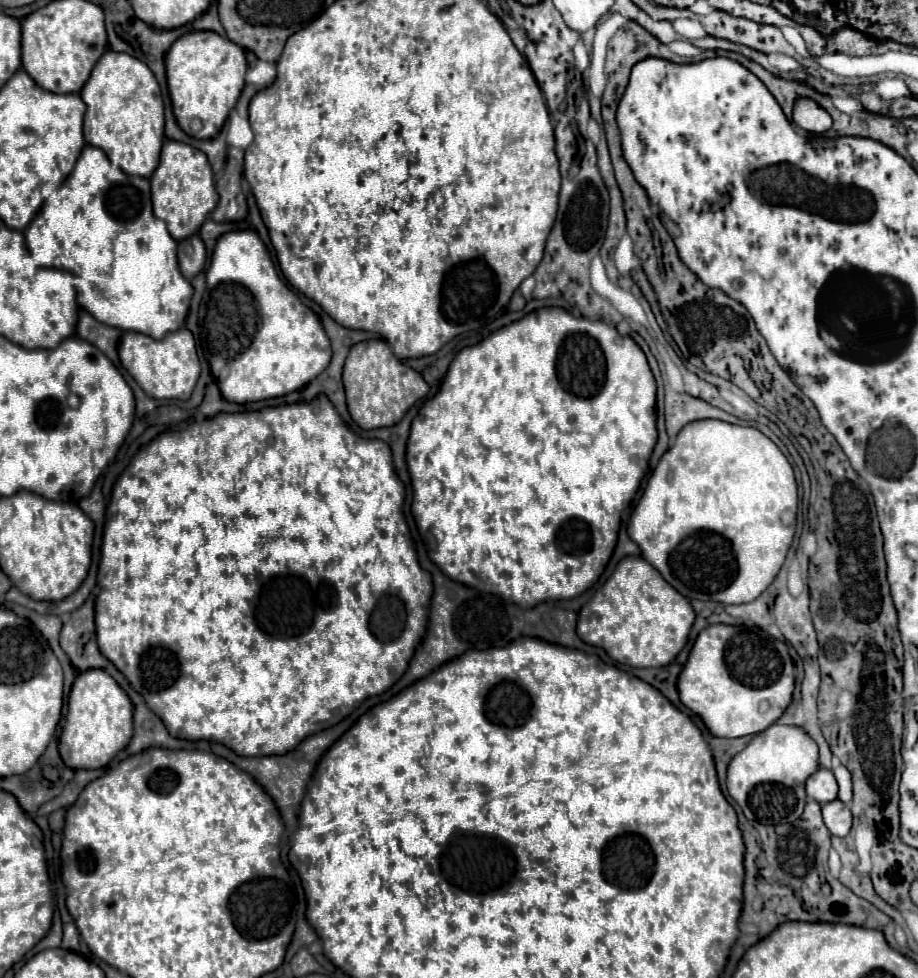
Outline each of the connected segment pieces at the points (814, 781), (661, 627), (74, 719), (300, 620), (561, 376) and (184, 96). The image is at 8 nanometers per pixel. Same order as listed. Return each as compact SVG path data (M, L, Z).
M819 769L807 779L807 795L821 805L837 799L837 781L829 769Z
M625 557L601 587L601 601L589 601L579 611L577 635L607 651L611 659L631 667L663 667L685 647L695 621L693 607L643 557Z
M103 669L83 671L69 693L67 719L59 737L59 755L71 769L101 769L133 735L133 703L117 681Z
M317 397L313 403L293 403L293 405L279 405L279 407L265 407L259 411L249 411L249 413L219 413L211 419L205 419L199 427L187 429L187 431L165 431L157 435L147 447L139 449L135 459L129 463L129 467L121 473L117 479L113 491L111 491L111 501L107 507L105 515L105 533L103 533L103 545L101 545L101 563L97 571L97 585L99 593L95 597L95 627L97 627L97 645L99 651L127 677L131 687L145 699L149 709L157 713L169 733L179 739L207 739L207 741L217 741L233 749L237 755L279 755L291 751L299 741L303 741L307 735L313 735L325 727L331 727L345 719L365 697L369 695L381 695L387 691L399 677L405 673L409 659L413 657L425 627L427 627L427 613L429 613L429 599L433 593L431 585L431 575L421 569L415 549L411 545L409 529L403 519L401 507L405 499L405 489L403 483L399 481L393 461L391 461L391 449L385 441L379 439L363 439L355 435L337 415L333 405L327 401L327 397Z
M541 307L495 331L481 343L461 349L451 361L437 395L425 401L423 409L413 419L405 455L413 483L411 513L419 531L431 533L435 539L435 565L453 581L483 589L485 593L495 593L523 609L547 599L573 599L585 593L611 559L621 513L635 497L641 477L647 471L649 457L657 443L655 419L655 379L647 359L639 345L629 335L621 335L613 325L573 317L561 307Z
M193 31L171 45L165 57L165 67L173 113L179 127L197 139L215 137L243 91L247 71L245 51L213 31Z

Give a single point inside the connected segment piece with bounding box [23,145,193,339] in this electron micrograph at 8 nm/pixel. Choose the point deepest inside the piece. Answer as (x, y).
(99, 224)

